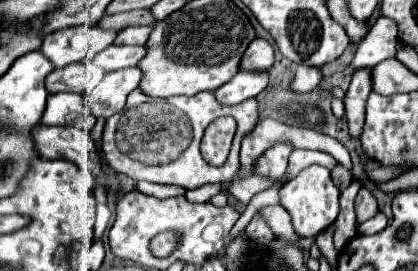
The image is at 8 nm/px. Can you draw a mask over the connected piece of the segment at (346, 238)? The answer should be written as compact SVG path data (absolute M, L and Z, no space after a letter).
M353 181L340 194L340 212L337 221L335 221L335 233L333 233L333 241L335 241L337 251L341 251L345 247L345 243L349 243L355 237L355 227L357 225L355 225L354 199L360 188L360 183Z

